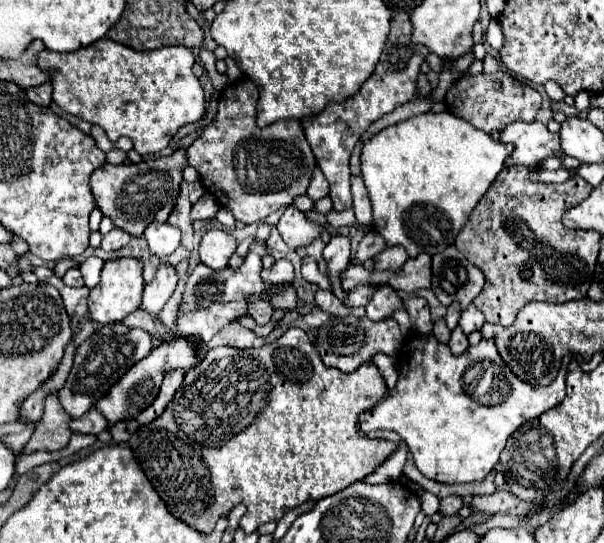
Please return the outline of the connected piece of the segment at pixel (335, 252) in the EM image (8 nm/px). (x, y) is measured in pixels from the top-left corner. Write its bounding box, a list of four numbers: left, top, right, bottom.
[324,234,350,301]

